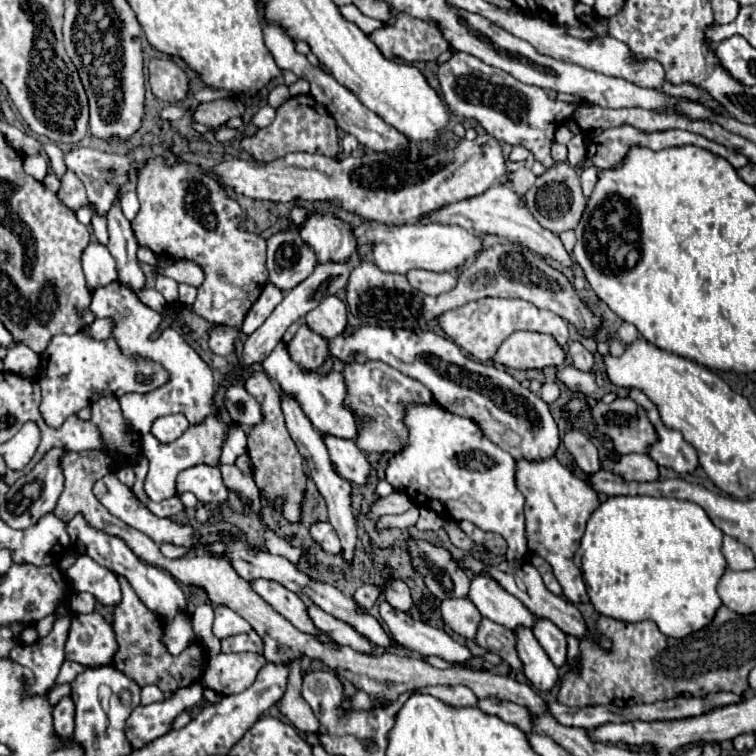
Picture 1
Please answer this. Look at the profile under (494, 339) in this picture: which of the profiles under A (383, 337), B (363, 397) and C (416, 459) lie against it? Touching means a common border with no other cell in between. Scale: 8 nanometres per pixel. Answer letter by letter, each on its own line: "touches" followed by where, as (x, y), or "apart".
A: touches (453, 342)
B: apart
C: apart

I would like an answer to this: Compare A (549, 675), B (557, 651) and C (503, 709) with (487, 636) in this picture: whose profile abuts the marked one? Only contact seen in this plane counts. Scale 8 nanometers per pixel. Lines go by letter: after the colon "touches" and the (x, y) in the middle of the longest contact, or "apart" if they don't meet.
A: touches (517, 653)
B: apart
C: apart

